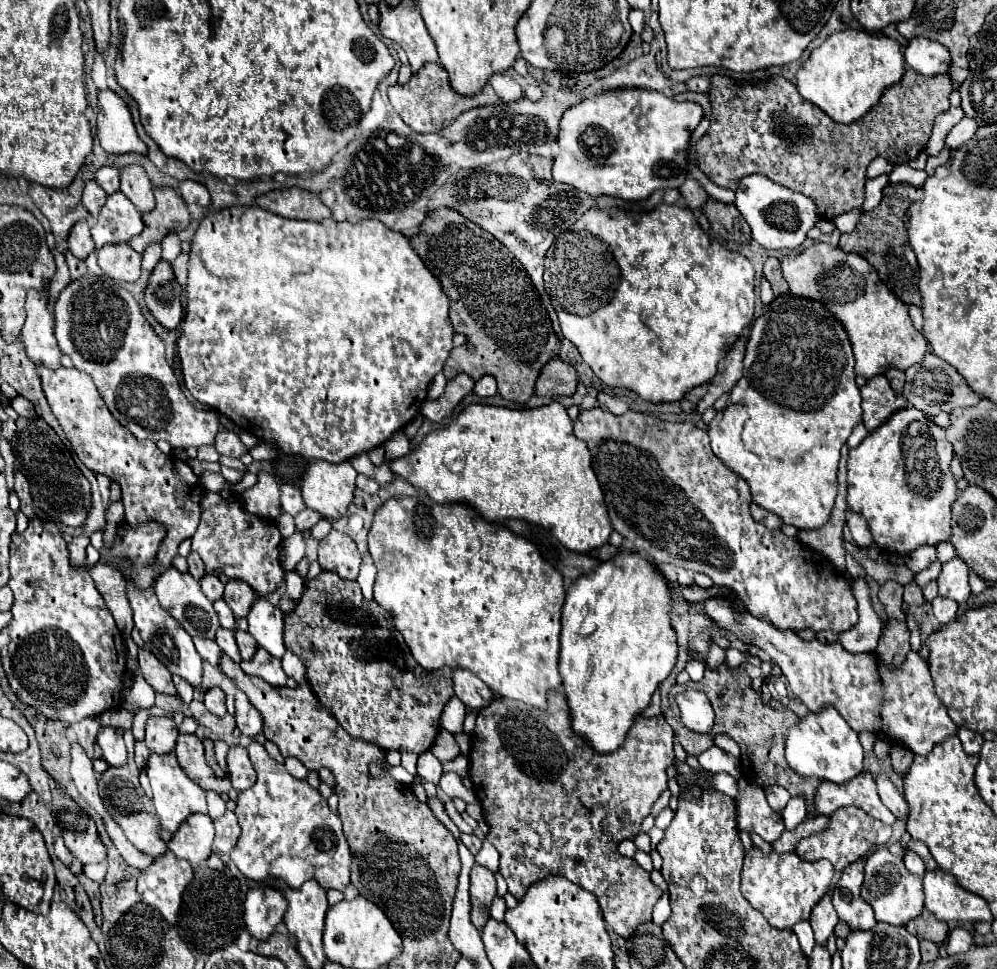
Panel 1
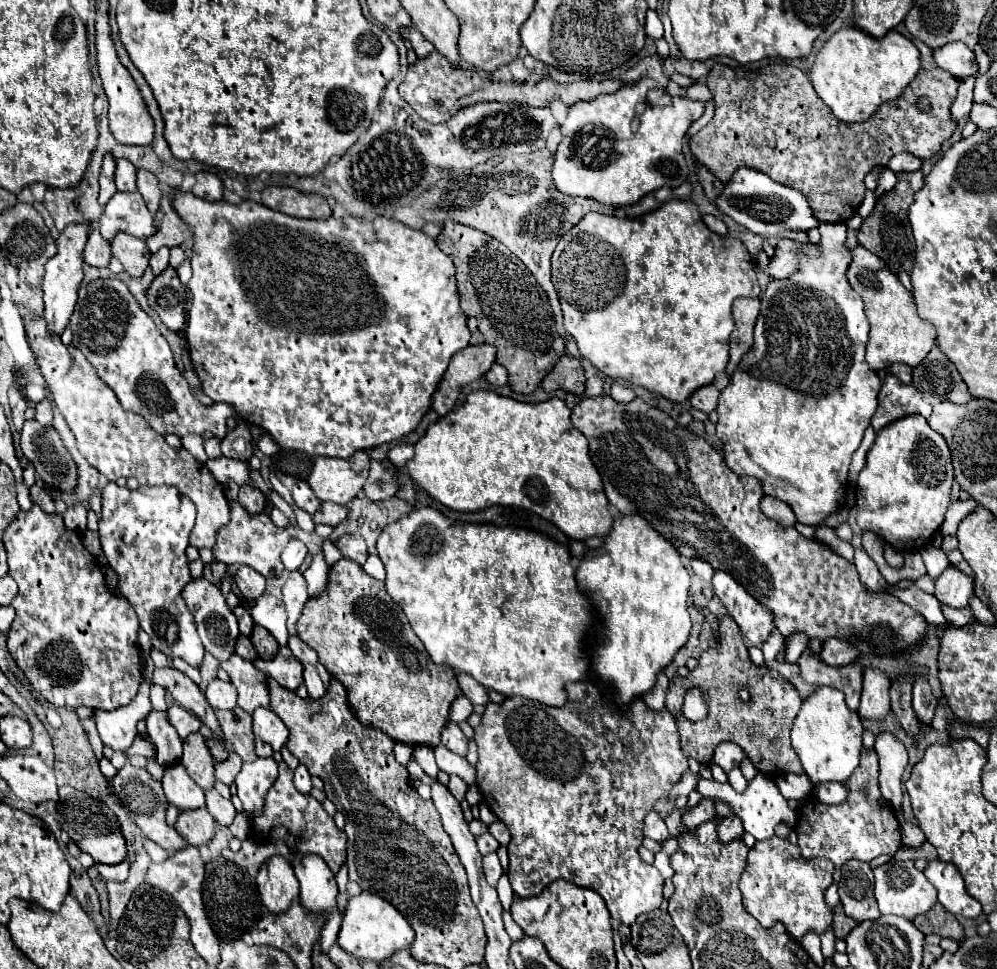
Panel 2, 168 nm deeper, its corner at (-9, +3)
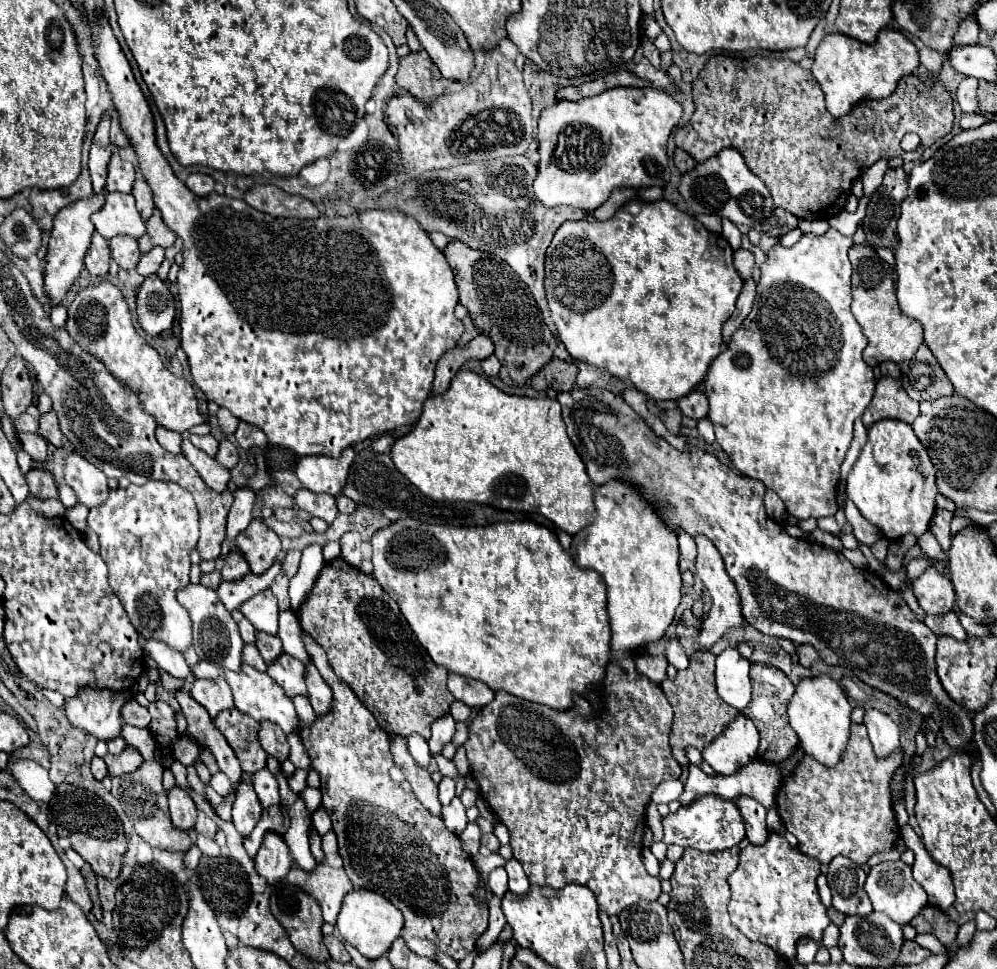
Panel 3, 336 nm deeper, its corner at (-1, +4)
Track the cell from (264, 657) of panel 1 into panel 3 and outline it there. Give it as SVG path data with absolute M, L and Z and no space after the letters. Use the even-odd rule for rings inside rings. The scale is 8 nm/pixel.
M283 653L273 665L269 665L267 675L279 683L285 691L285 695L295 697L295 695L305 695L307 697L307 687L305 687L305 665L287 653Z

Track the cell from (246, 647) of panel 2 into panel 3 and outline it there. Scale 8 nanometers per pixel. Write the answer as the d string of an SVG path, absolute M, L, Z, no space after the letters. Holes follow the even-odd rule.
M245 645L243 661L247 665L251 665L253 669L257 669L257 671L265 671L267 669L267 663L263 661L263 657L261 657L261 653L259 653L259 649L255 645Z

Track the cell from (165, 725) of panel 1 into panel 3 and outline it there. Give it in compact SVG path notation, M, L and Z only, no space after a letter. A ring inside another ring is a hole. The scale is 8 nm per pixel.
M129 699L125 703L125 709L121 709L121 715L125 717L127 725L135 725L135 727L149 727L149 711L145 707L141 707L135 699Z

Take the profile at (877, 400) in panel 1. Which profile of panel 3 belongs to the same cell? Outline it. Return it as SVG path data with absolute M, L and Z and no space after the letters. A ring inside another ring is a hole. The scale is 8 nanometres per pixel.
M883 377L877 383L875 397L869 403L869 409L865 409L861 419L863 419L865 427L871 427L875 421L887 419L887 417L899 419L905 423L913 423L917 419L917 415L919 415L919 403L913 401L905 393L903 385L897 379Z

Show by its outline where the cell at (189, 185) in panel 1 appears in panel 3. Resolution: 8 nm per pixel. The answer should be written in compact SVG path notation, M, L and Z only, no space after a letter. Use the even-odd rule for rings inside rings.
M193 173L193 175L189 175L189 177L187 177L185 185L187 185L187 187L189 187L189 189L195 193L195 195L201 195L201 197L205 197L205 195L213 193L215 181L213 181L213 177L209 177L209 175Z

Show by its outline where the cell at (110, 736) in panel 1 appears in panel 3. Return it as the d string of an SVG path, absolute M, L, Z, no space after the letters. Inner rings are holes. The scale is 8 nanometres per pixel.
M81 689L77 697L65 699L65 715L73 727L79 727L101 741L119 737L123 723L121 707L129 697L109 689Z

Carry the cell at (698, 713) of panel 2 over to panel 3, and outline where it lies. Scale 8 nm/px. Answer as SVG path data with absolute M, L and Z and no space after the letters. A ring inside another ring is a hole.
M613 657L611 663L607 665L607 675L605 675L605 691L603 699L607 699L605 711L597 717L593 713L593 707L589 705L587 699L575 697L575 703L567 711L557 711L539 703L531 703L525 699L519 699L515 695L509 695L505 691L497 691L495 699L485 705L469 723L469 739L463 745L467 749L467 757L471 763L471 775L481 787L483 797L487 799L489 807L497 815L497 819L509 829L511 833L511 847L513 847L513 857L523 865L529 883L531 885L549 885L553 889L563 889L569 883L577 885L587 885L599 903L599 909L607 915L619 915L623 909L629 905L645 899L645 901L655 901L661 895L661 883L657 877L651 877L645 871L645 865L641 861L641 847L643 847L643 835L645 835L645 807L651 799L653 789L665 781L665 779L679 779L681 777L681 765L671 753L669 745L669 731L671 731L671 721L673 721L673 709L663 693L663 689L657 683L651 683L645 675L641 675L635 667L633 657Z

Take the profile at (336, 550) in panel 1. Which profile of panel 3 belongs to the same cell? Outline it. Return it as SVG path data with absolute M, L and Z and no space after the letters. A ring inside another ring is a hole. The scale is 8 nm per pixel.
M349 531L341 537L341 557L345 561L349 561L349 565L353 567L359 567L361 565L361 535L357 531Z

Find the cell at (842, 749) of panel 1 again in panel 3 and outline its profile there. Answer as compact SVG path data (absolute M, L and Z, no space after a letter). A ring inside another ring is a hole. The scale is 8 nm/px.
M827 675L819 677L805 677L795 687L795 693L787 707L789 723L795 729L799 737L799 745L805 755L811 755L823 765L837 765L841 759L841 753L845 751L845 745L849 741L849 725L851 725L851 705L847 701L845 691L837 681L833 681Z

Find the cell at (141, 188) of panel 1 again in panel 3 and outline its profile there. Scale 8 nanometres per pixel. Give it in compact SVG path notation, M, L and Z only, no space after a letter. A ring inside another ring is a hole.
M139 177L133 185L133 195L137 199L137 211L141 213L141 217L147 221L153 213L153 197L151 197L151 189L147 185L147 181L143 177Z

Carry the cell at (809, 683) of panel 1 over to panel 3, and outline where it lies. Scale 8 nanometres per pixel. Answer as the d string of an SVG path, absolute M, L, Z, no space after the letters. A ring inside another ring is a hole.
M697 535L695 537L695 543L697 543L697 559L695 559L695 567L697 567L697 577L703 581L705 589L709 591L711 599L713 599L713 605L709 609L709 613L703 617L703 623L701 623L701 629L699 629L699 635L697 635L697 643L703 651L709 651L713 647L713 643L725 635L729 629L733 627L741 627L745 623L743 615L741 615L741 603L739 603L739 593L733 585L733 581L729 581L729 575L725 573L725 567L723 567L723 559L721 555L717 553L715 545L711 545L711 541L707 537L701 537Z

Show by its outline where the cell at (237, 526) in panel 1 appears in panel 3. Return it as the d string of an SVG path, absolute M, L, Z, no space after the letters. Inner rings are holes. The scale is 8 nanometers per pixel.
M261 519L251 521L251 525L237 535L237 547L245 553L255 575L265 573L281 553L281 541L277 533L271 531Z

